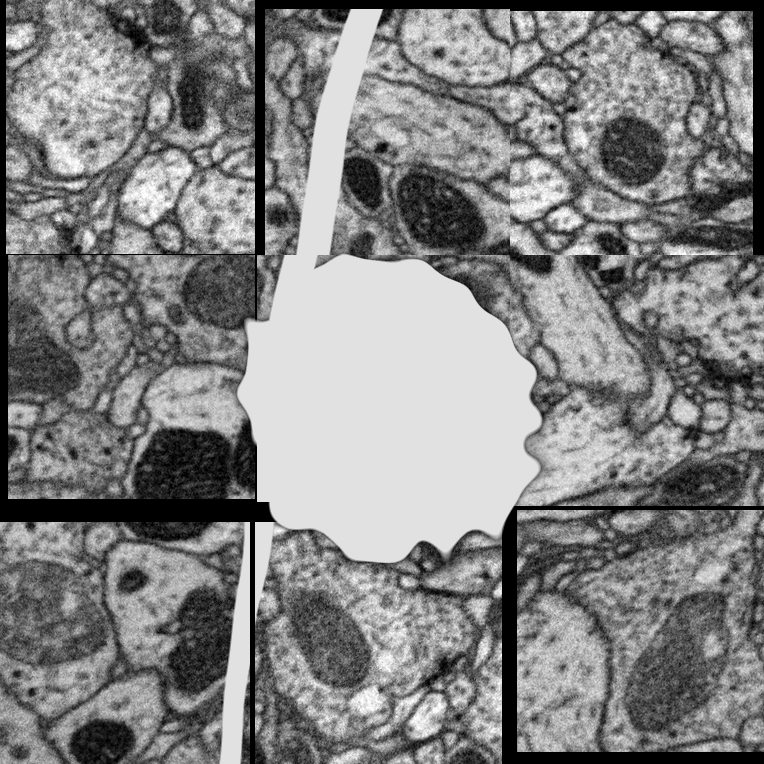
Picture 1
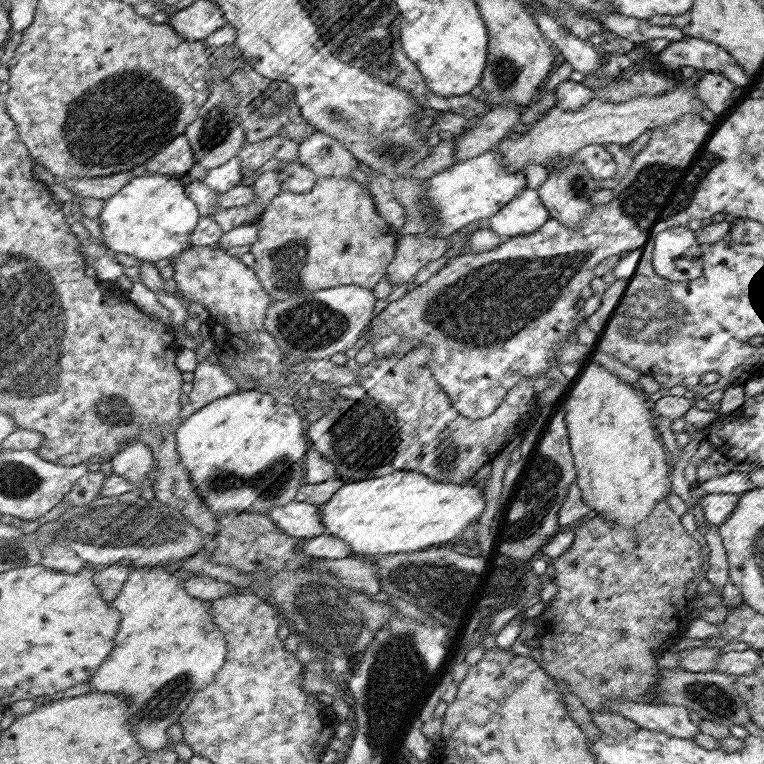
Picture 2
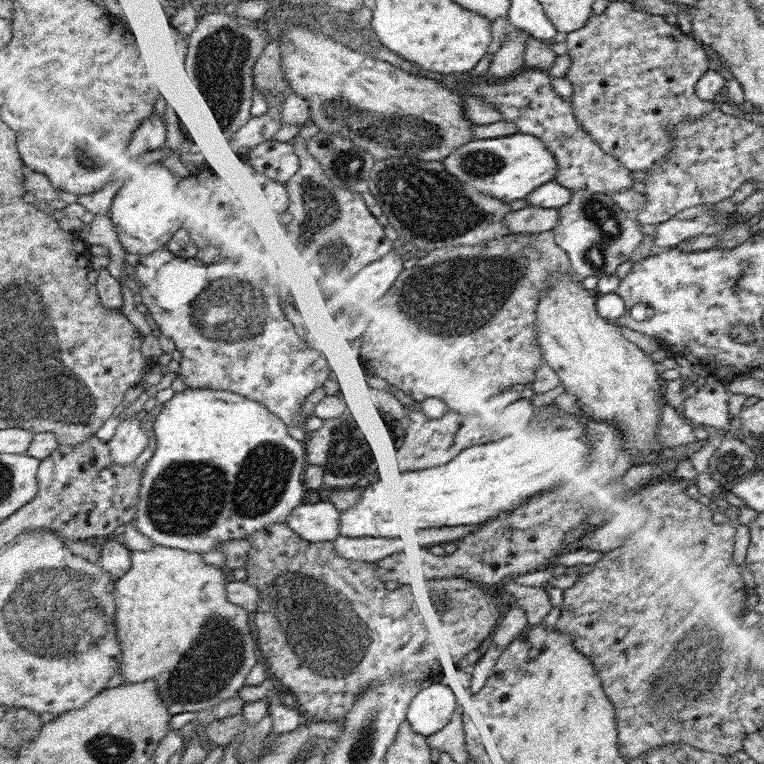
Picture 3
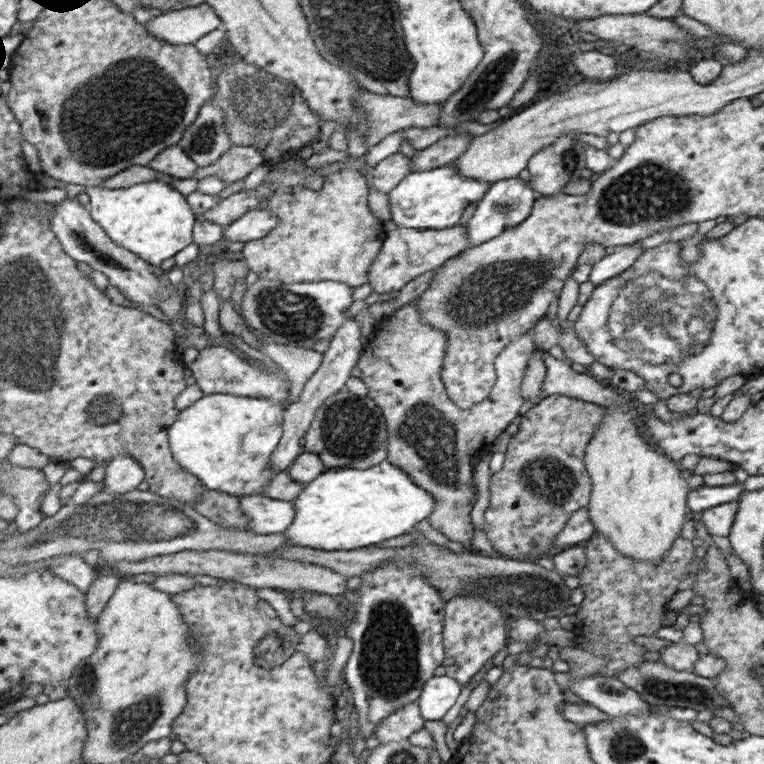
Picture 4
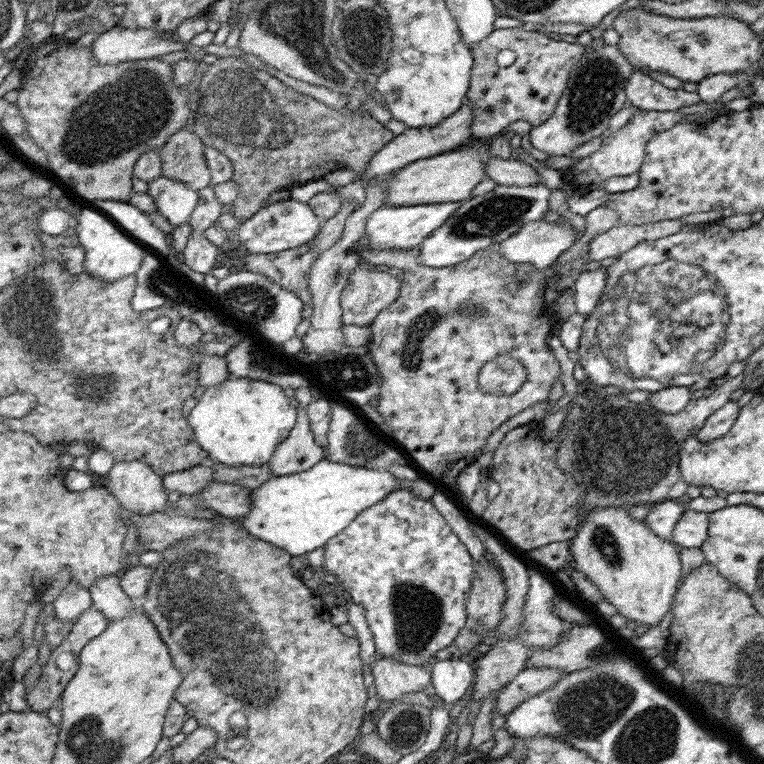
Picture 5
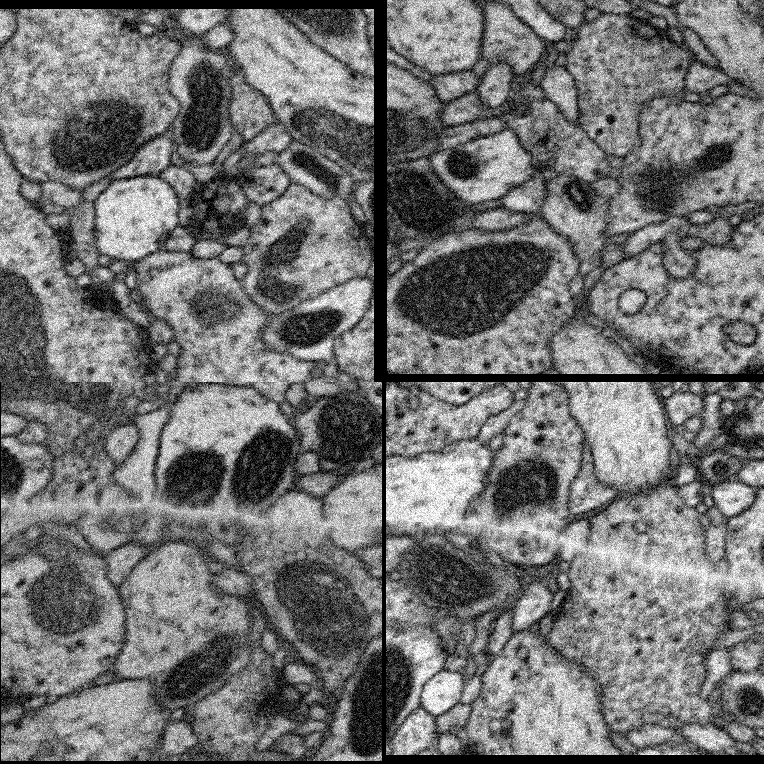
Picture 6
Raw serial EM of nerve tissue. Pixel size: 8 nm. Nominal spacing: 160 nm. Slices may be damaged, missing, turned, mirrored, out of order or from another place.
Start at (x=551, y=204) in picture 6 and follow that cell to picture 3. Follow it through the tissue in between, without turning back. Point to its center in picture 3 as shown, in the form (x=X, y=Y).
(x=597, y=235)

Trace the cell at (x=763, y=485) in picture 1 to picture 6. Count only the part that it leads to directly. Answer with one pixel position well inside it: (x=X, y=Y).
(x=732, y=498)

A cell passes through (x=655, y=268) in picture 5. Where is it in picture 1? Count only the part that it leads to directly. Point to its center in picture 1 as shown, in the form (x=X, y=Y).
(x=737, y=328)

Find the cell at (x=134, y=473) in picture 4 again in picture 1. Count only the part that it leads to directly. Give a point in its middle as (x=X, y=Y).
(x=128, y=396)

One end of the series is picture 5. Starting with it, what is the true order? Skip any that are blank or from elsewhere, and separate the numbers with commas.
5, 4, 2, 6, 3, 1

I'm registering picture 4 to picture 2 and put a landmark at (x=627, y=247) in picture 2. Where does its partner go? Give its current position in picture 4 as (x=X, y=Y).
(x=618, y=242)

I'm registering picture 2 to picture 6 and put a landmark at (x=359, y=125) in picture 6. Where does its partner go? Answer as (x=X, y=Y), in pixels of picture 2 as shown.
(x=380, y=122)

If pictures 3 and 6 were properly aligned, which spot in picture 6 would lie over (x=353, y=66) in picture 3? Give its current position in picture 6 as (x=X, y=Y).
(x=339, y=80)

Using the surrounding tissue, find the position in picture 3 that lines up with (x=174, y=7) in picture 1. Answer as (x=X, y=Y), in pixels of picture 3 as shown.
(x=188, y=0)

